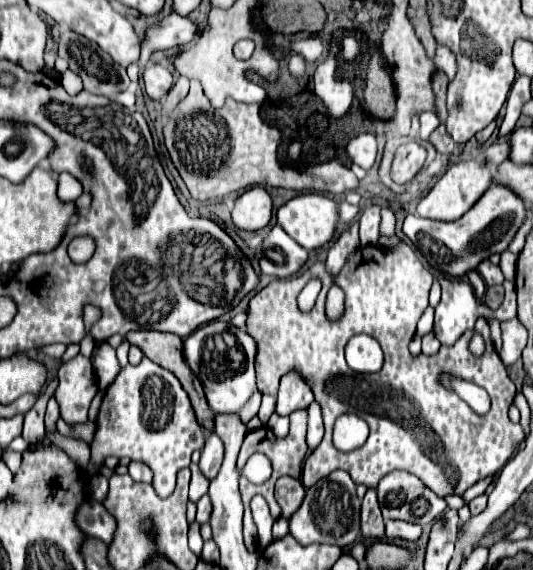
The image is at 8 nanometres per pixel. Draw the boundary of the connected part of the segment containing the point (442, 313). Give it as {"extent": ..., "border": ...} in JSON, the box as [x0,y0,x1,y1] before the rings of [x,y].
{"extent":[433,274,517,346],"border":[[[439,274],[437,280],[439,280],[441,288],[443,288],[443,294],[441,294],[441,302],[435,308],[435,326],[433,326],[433,332],[439,338],[439,342],[445,344],[445,346],[455,344],[463,332],[473,330],[475,320],[479,317],[502,322],[511,320],[517,315],[517,294],[514,282],[507,280],[503,282],[505,289],[504,301],[495,311],[487,308],[487,304],[483,304],[481,300],[477,300],[477,296],[473,292],[473,286],[465,278],[455,278],[455,276],[443,276],[443,274]]]}

